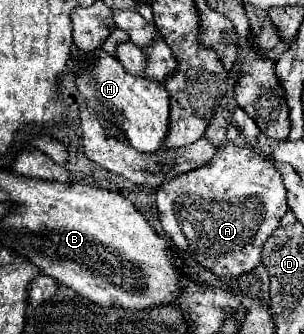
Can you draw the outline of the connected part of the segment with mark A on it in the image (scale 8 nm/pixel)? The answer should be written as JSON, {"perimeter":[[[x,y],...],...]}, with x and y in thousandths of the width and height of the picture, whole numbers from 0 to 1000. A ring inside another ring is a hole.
{"perimeter":[[[763,428],[717,440],[691,488],[526,554],[513,572],[513,614],[533,656],[533,686],[566,710],[572,734],[711,823],[796,823],[855,793],[862,734],[901,698],[901,686],[921,680],[921,656],[947,632],[941,566],[921,518],[888,494],[888,482],[875,482],[875,470],[816,440],[776,440]]]}

